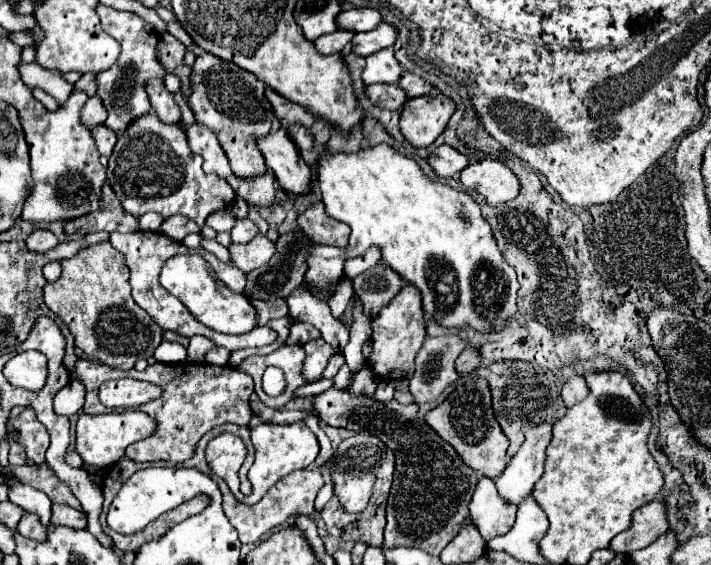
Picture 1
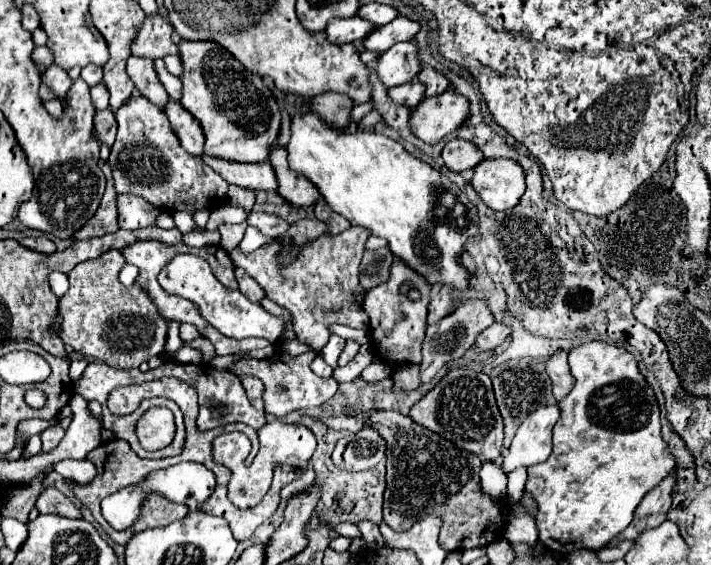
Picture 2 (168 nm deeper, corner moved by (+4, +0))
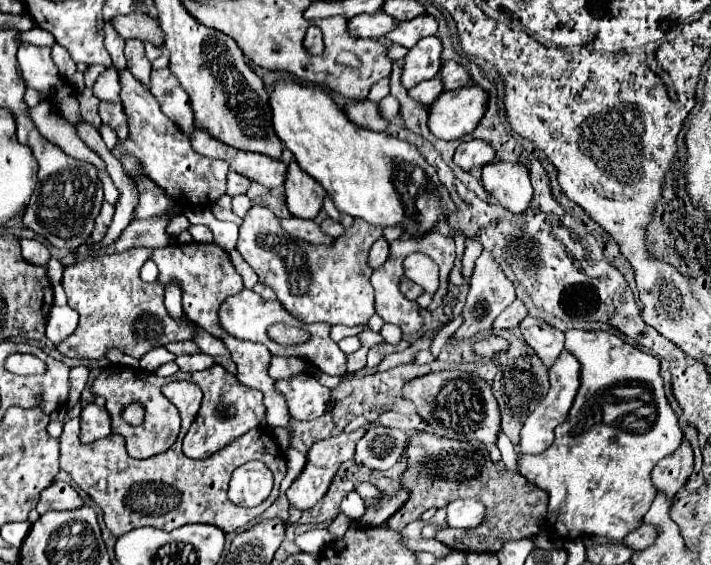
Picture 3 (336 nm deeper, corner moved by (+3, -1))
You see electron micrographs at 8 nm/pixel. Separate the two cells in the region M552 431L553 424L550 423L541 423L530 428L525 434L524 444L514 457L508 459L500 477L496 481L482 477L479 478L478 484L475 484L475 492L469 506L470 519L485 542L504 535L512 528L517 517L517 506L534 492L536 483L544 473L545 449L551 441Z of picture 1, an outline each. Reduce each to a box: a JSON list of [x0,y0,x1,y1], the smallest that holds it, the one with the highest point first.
[[495,423,553,506],[469,478,517,541]]

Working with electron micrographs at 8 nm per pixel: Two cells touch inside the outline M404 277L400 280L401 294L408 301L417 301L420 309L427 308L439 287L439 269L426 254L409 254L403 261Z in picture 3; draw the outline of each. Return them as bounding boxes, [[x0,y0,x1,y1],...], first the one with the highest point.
[[403,254,439,309],[400,277,423,301]]

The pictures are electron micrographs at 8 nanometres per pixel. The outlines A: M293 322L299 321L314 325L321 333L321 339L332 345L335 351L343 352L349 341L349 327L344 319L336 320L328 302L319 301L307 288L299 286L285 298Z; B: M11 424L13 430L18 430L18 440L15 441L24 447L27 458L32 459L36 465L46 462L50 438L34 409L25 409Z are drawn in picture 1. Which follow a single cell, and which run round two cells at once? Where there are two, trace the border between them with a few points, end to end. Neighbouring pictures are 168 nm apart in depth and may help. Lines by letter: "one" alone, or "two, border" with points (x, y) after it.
A: one
B: one

